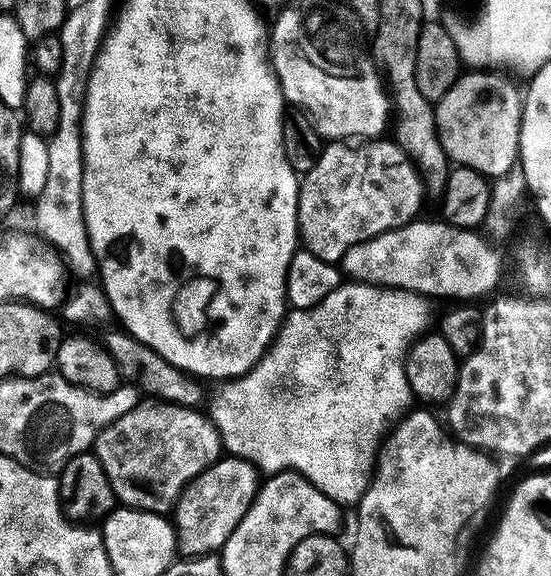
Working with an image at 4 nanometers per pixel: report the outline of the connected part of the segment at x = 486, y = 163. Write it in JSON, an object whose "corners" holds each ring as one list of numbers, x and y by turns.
{"corners":[[465,71,456,83,443,95,443,99,435,102,433,114,435,127,439,135,439,143,454,166,466,165,482,173,484,177,496,179,503,176,519,159,519,135,521,134,522,94,509,81,508,76,497,71]]}

